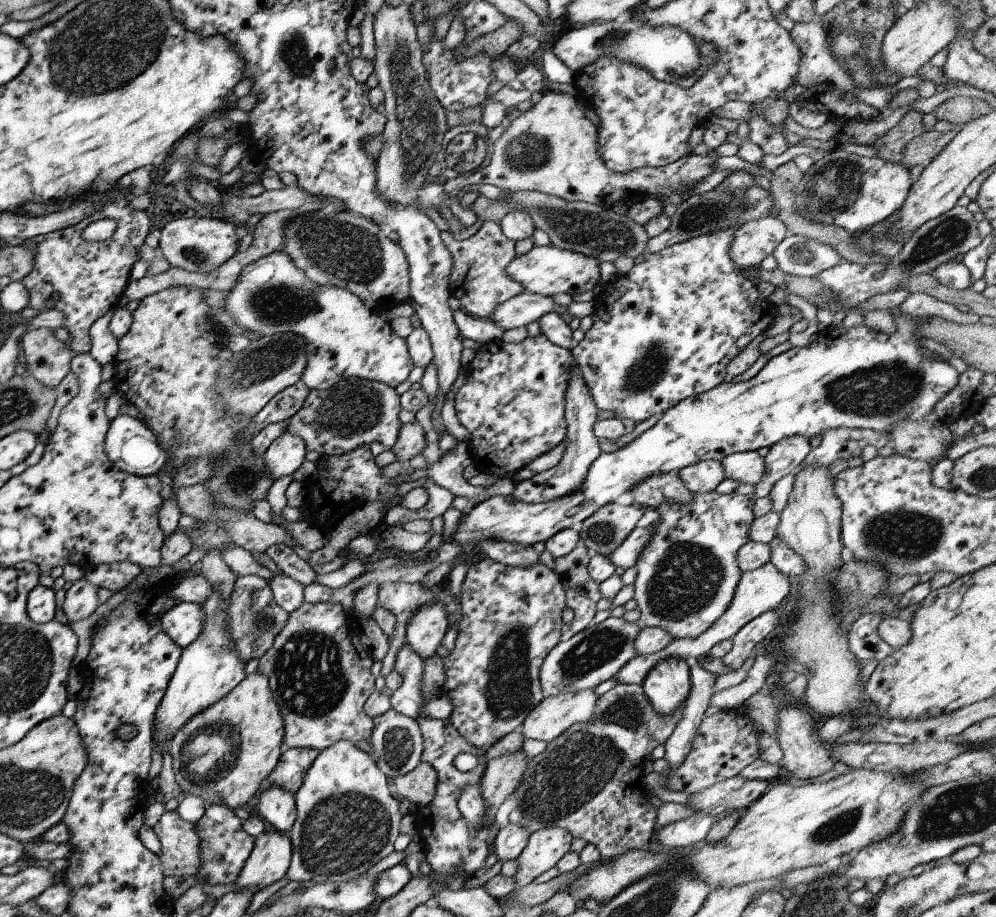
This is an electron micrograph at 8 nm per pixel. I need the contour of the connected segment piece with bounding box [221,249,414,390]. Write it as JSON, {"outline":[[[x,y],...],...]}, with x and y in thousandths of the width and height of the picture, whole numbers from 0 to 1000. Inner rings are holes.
{"outline":[[[276,272],[273,276],[247,288],[240,297],[236,310],[227,318],[222,338],[226,338],[238,356],[260,366],[296,363],[307,386],[307,398],[301,417],[309,424],[327,424],[348,411],[383,415],[397,423],[399,419],[409,414],[416,399],[409,384],[407,370],[393,360],[391,351],[367,337],[352,318],[339,312],[320,312],[312,308],[283,273]]]}

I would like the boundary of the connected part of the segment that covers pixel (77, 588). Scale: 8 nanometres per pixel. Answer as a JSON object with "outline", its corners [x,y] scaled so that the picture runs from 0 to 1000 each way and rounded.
{"outline":[[[83,631],[71,636],[70,641],[65,644],[60,661],[61,667],[68,678],[83,676],[83,674],[93,670],[93,666],[99,660],[95,642],[96,639]]]}

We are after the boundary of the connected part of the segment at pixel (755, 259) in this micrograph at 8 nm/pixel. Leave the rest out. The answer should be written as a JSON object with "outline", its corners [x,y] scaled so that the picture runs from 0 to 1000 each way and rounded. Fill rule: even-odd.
{"outline":[[[780,236],[764,237],[742,246],[736,254],[731,278],[742,292],[760,291],[790,256]]]}

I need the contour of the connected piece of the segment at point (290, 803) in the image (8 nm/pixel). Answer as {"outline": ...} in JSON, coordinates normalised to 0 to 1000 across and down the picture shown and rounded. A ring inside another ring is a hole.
{"outline":[[[278,856],[269,857],[258,866],[258,885],[259,892],[288,911],[297,891],[295,865]]]}

